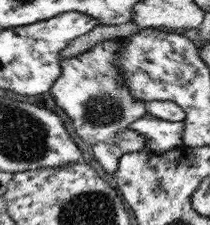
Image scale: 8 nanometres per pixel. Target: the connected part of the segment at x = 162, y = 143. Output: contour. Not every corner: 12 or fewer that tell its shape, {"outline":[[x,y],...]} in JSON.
{"outline":[[147,113],[130,127],[145,138],[145,151],[183,144],[185,122]]}

